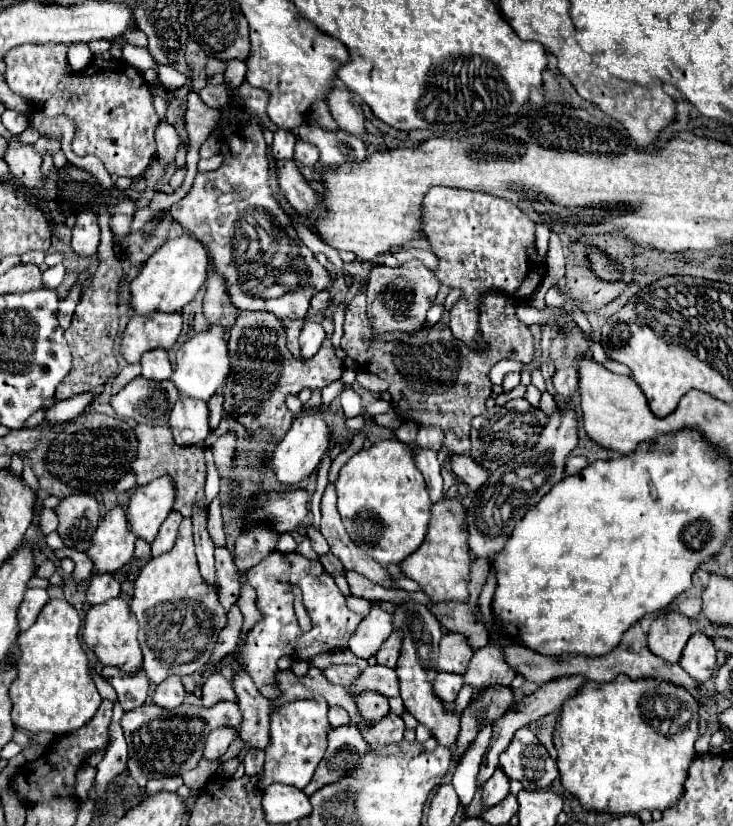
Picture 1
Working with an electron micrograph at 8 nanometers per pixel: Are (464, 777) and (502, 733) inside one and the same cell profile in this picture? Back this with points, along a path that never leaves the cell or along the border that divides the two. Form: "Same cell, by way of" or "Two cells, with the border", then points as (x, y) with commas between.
Two cells, with the border (479, 788), (476, 779), (479, 775), (483, 756), (487, 753), (490, 746), (492, 721)

